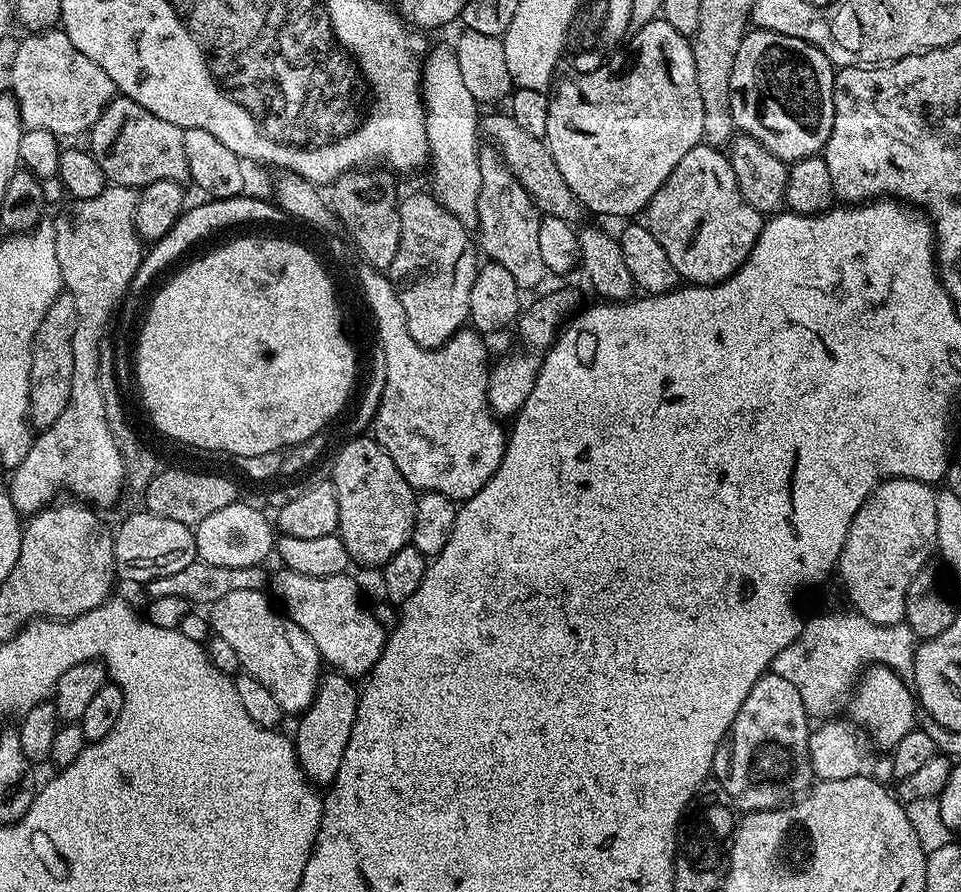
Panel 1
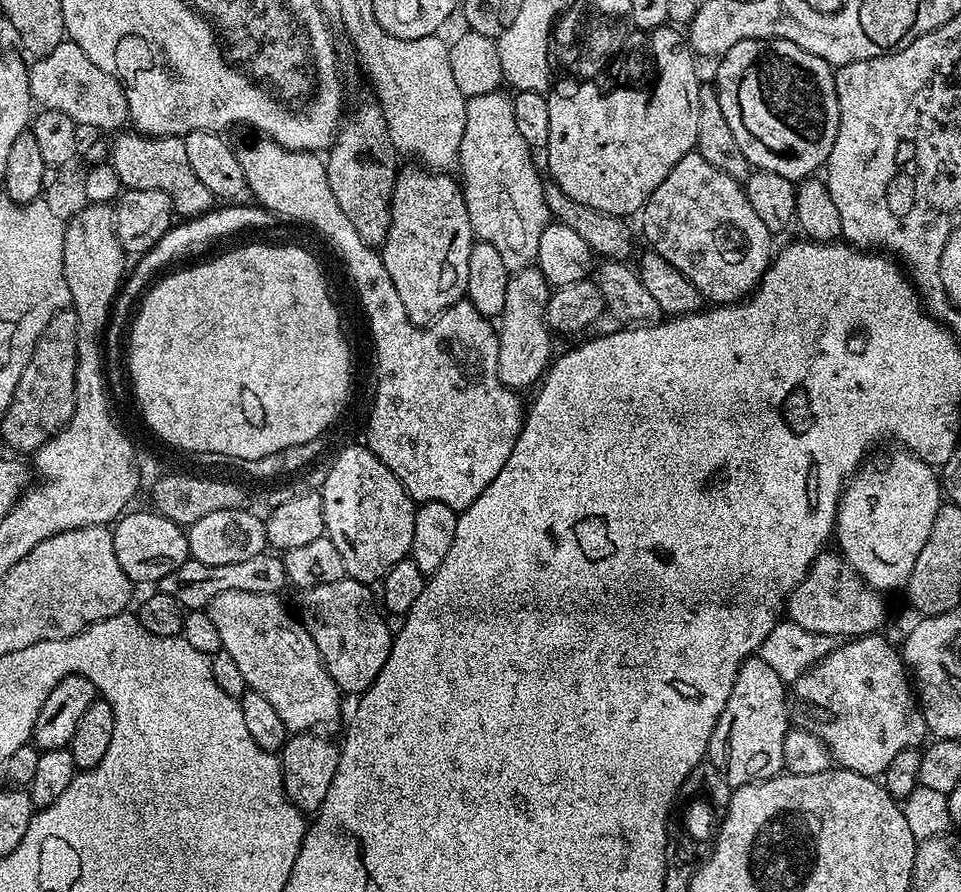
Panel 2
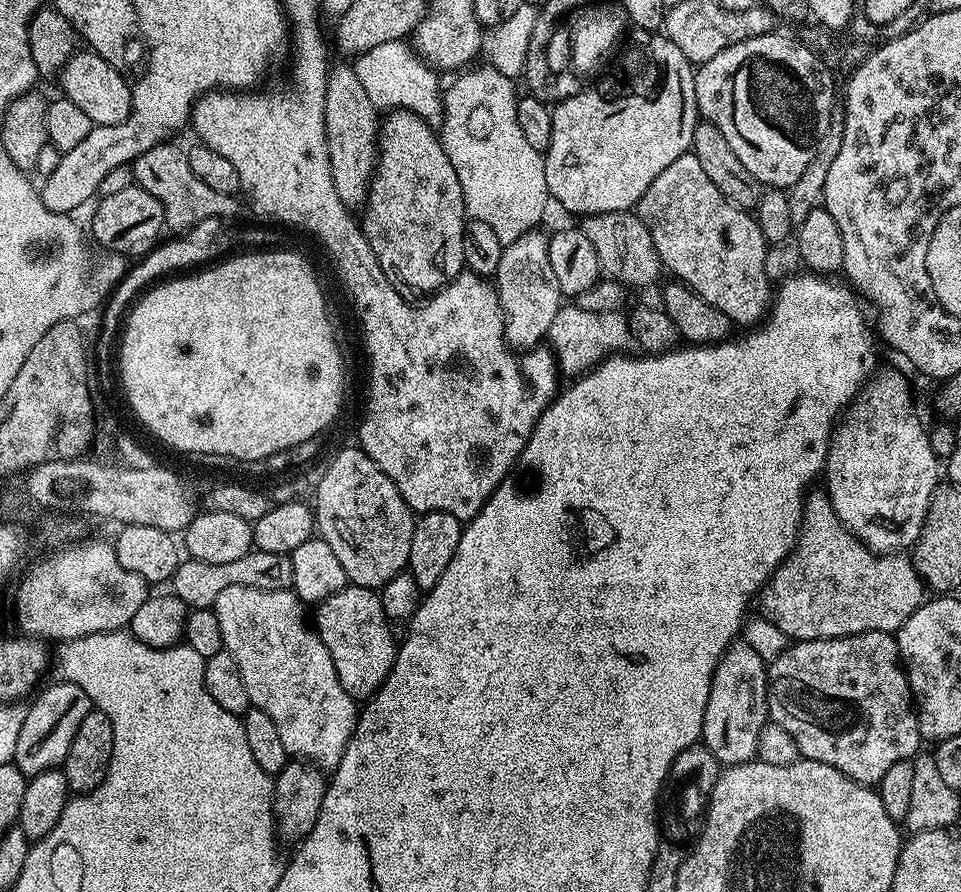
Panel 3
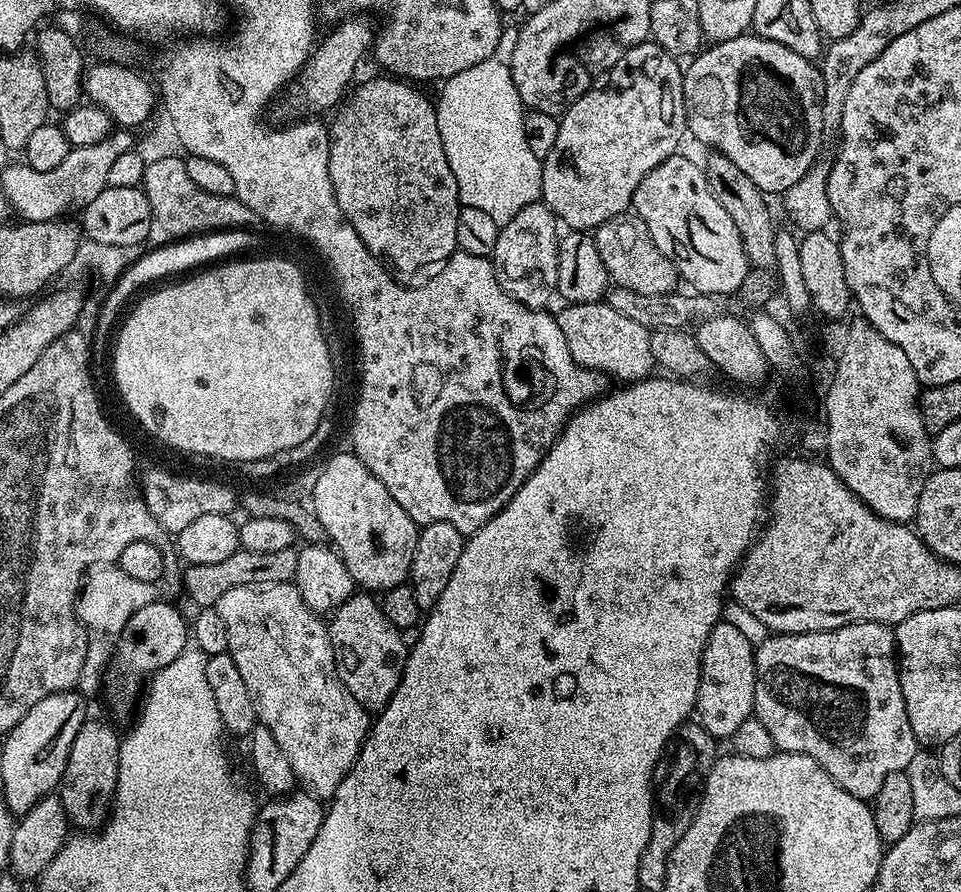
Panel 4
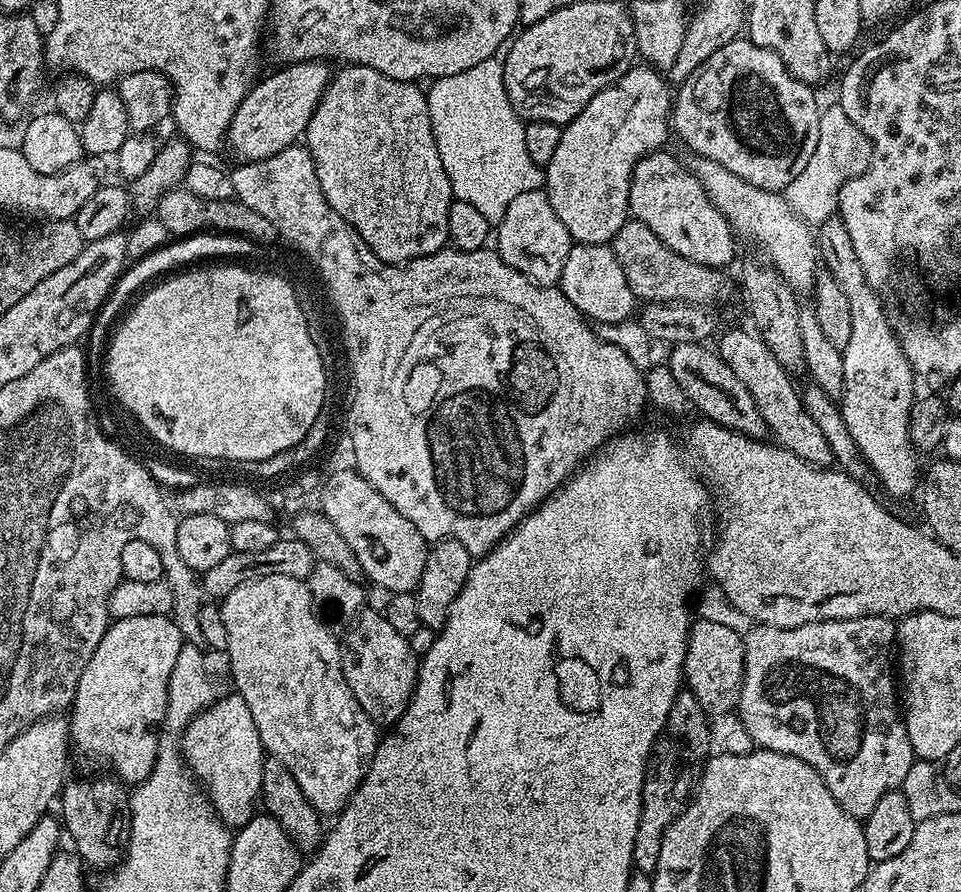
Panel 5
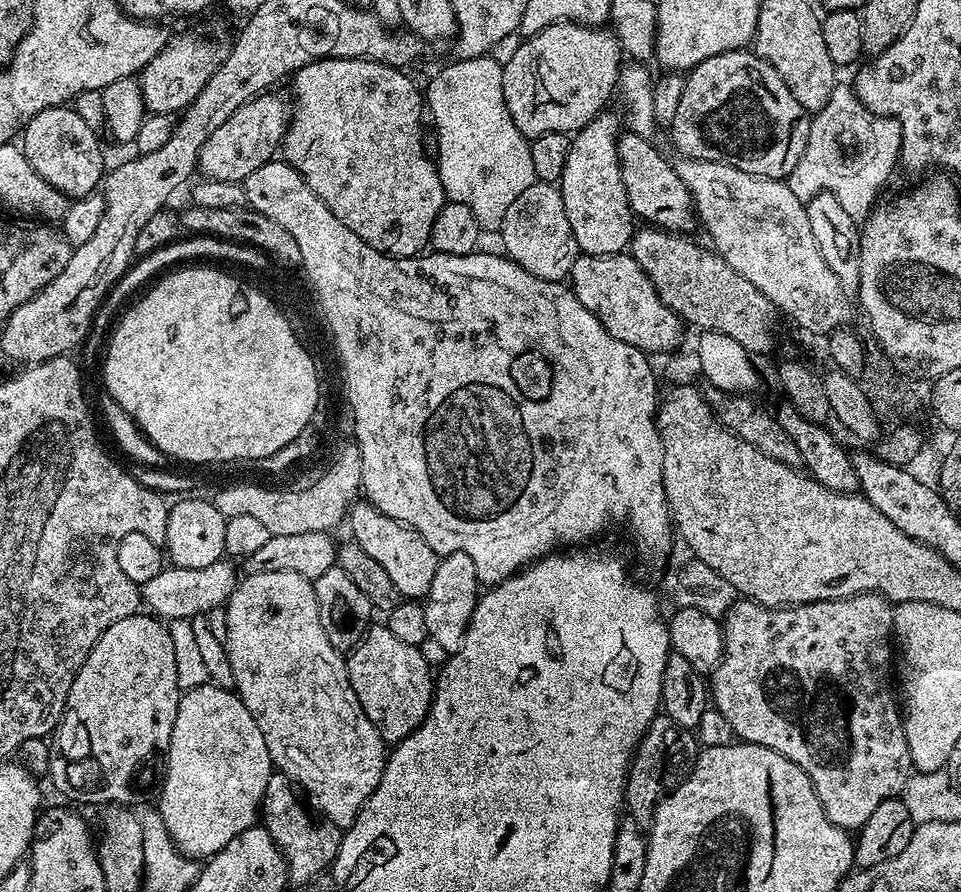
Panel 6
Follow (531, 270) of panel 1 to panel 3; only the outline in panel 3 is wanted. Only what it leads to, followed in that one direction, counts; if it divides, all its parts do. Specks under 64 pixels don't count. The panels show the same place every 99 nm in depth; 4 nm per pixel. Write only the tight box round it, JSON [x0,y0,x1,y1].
[438,66,550,245]

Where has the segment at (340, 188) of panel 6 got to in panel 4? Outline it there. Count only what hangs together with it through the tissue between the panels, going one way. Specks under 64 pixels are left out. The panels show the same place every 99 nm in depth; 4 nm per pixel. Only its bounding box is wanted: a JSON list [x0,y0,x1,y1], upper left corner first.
[327,74,462,274]

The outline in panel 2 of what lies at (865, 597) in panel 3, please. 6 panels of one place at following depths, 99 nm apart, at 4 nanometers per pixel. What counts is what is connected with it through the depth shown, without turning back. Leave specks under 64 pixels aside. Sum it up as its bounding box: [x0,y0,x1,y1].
[786,550,885,638]

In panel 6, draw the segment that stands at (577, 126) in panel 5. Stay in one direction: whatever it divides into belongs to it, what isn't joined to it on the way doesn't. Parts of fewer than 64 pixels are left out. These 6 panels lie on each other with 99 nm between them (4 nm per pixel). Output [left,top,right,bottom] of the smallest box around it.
[558,110,634,256]

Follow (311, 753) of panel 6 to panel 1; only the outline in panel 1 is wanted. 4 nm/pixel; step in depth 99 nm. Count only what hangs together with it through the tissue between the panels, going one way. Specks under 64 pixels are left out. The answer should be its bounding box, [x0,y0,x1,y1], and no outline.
[210,590,322,714]

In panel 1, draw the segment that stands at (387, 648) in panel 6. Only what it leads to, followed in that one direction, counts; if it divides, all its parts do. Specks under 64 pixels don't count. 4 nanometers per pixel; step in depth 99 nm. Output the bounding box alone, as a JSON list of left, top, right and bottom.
[271,567,386,677]

